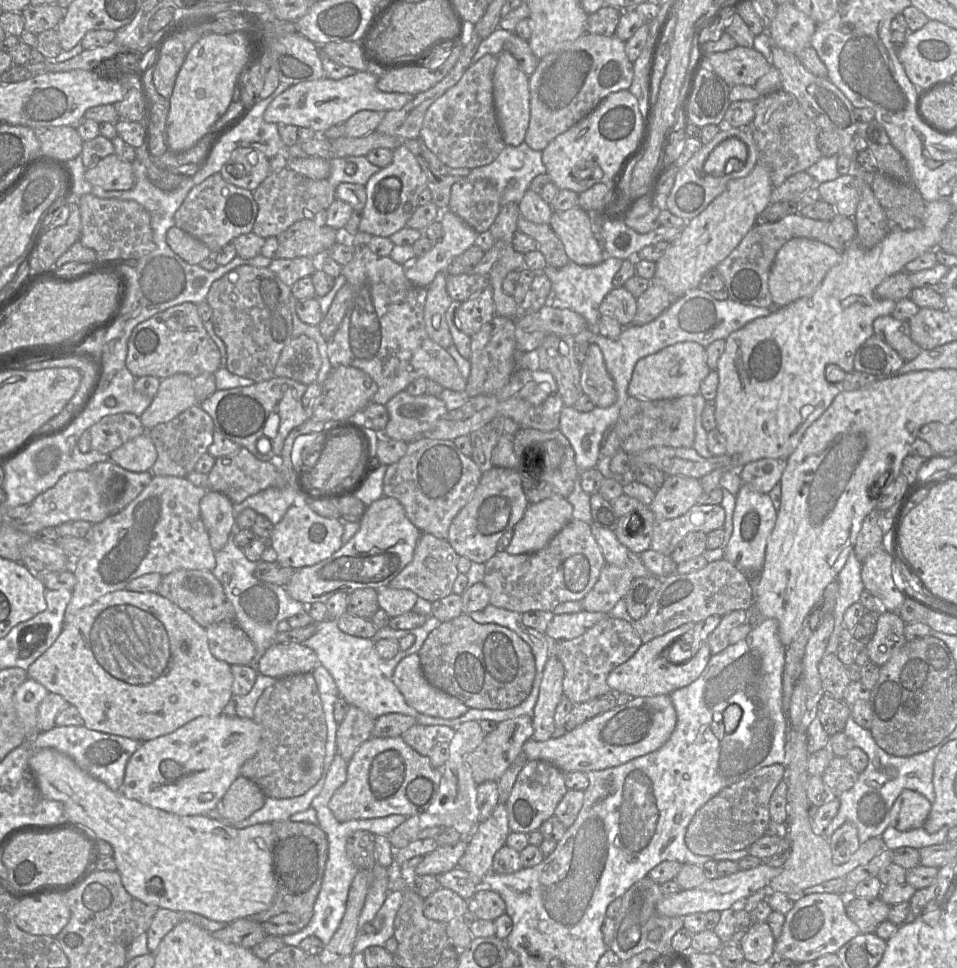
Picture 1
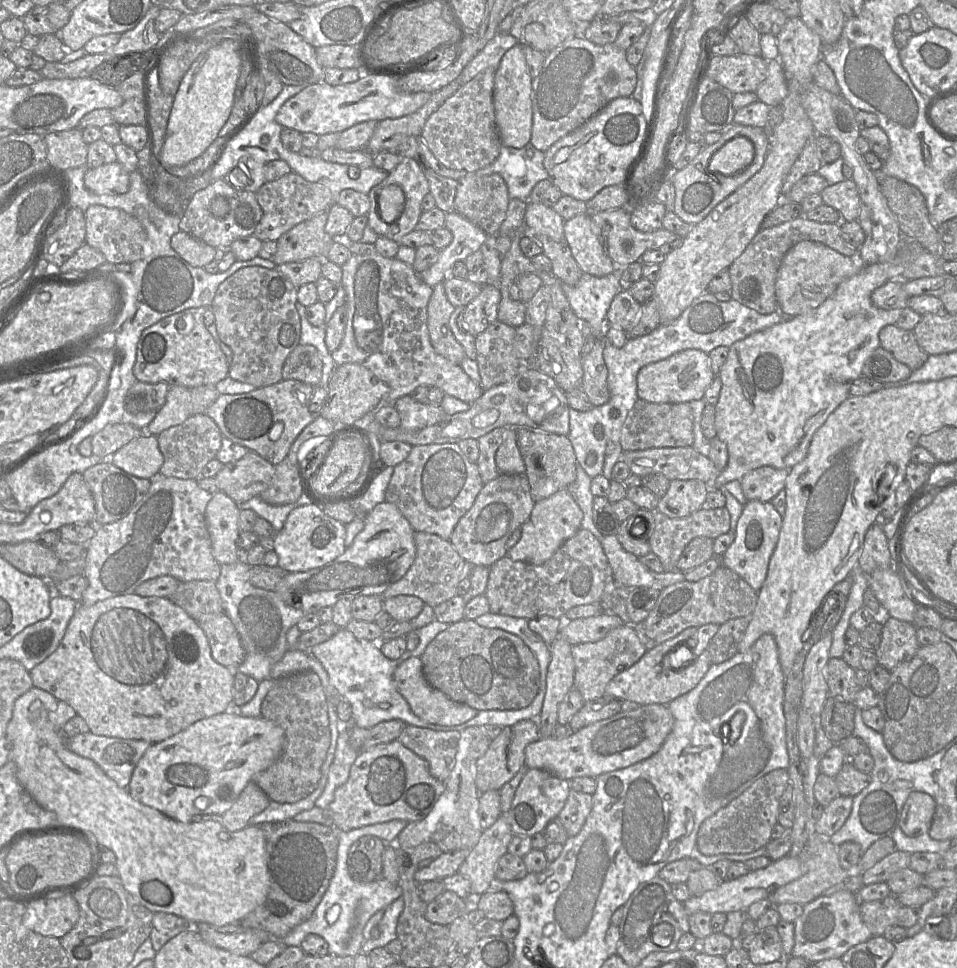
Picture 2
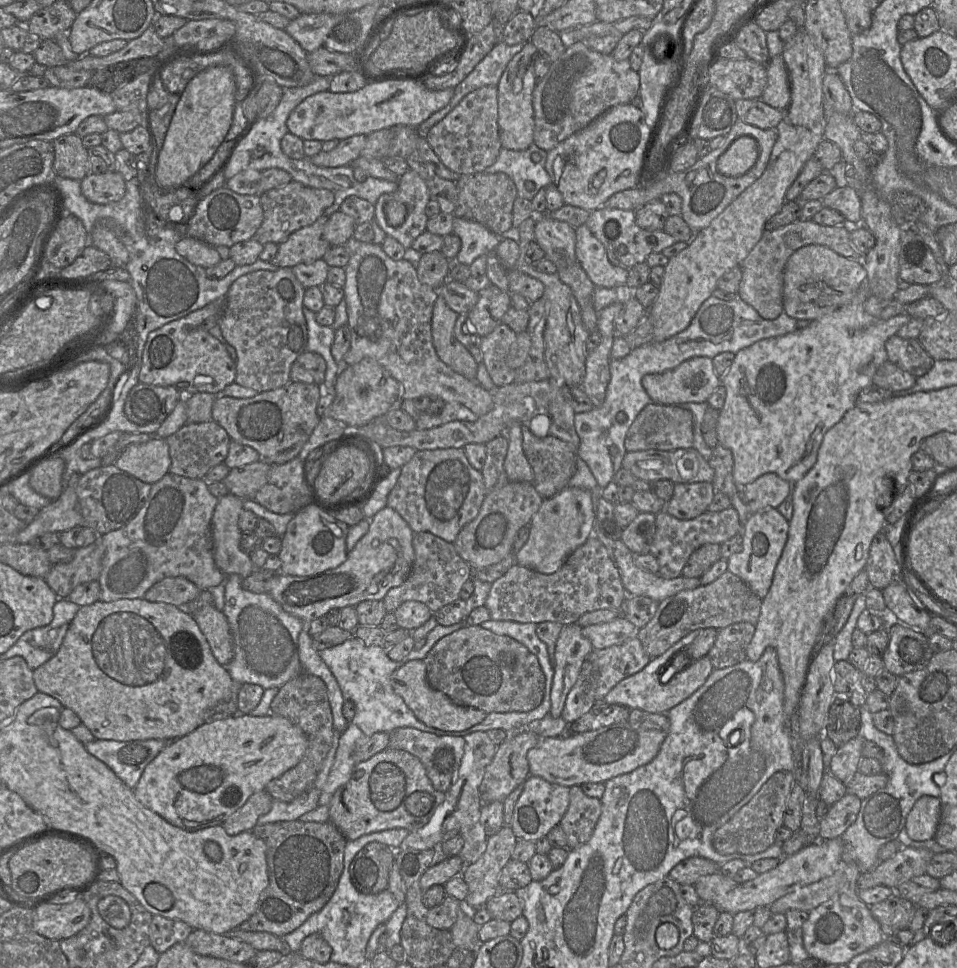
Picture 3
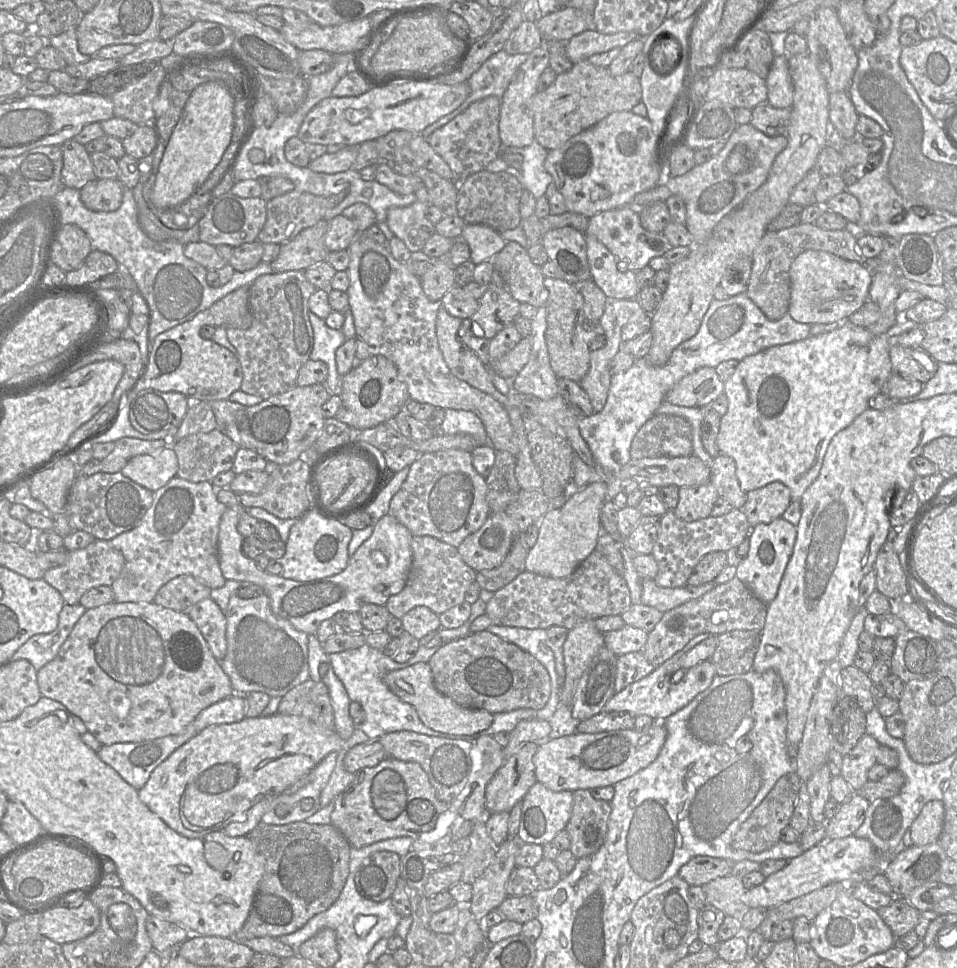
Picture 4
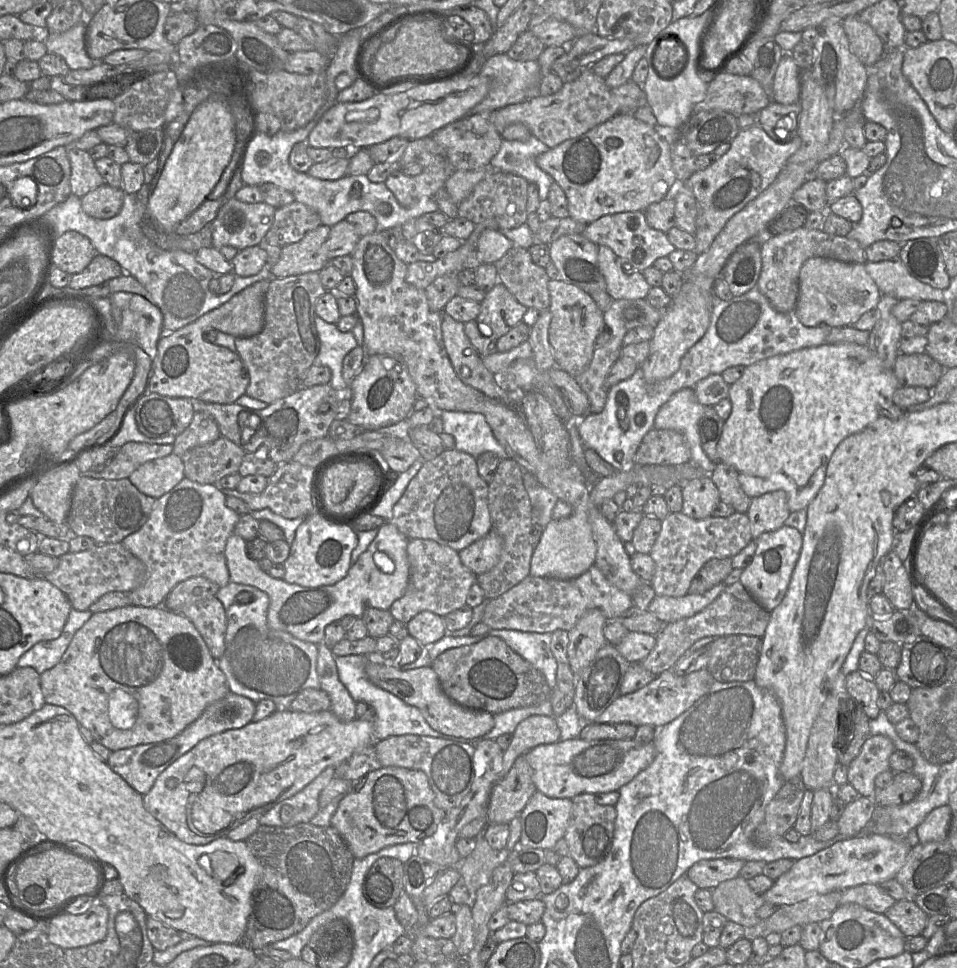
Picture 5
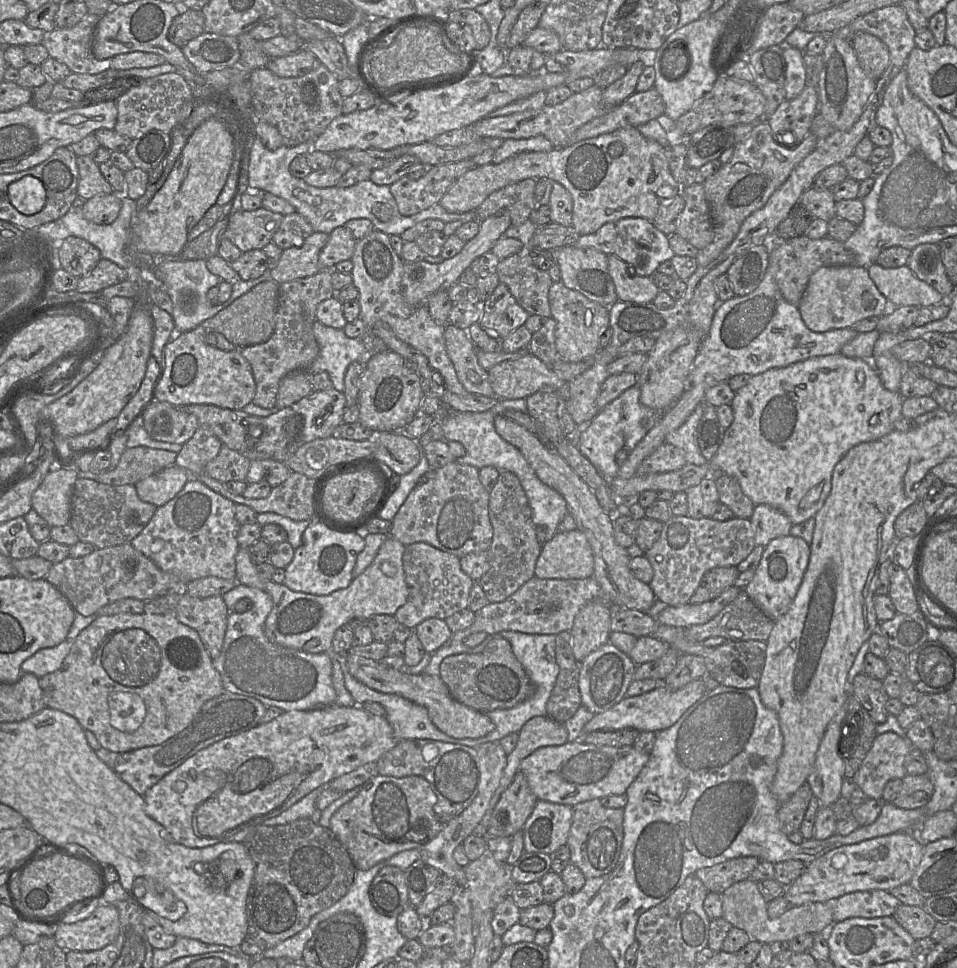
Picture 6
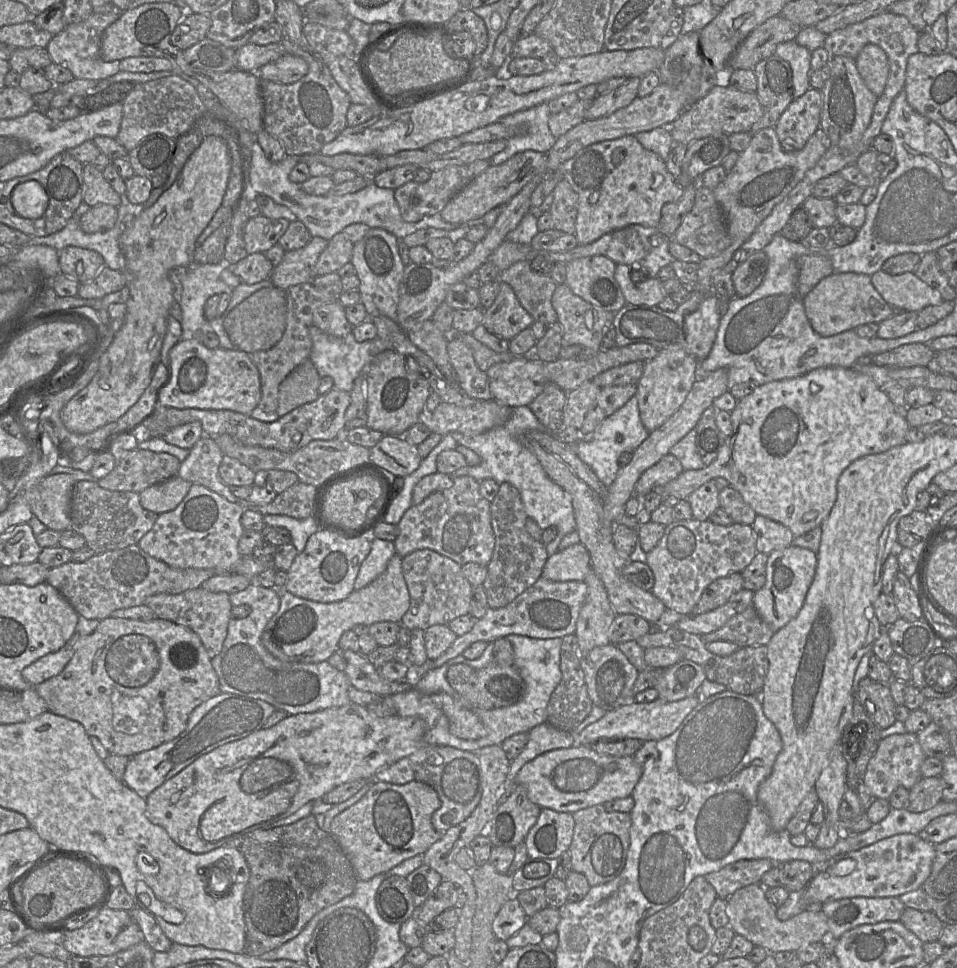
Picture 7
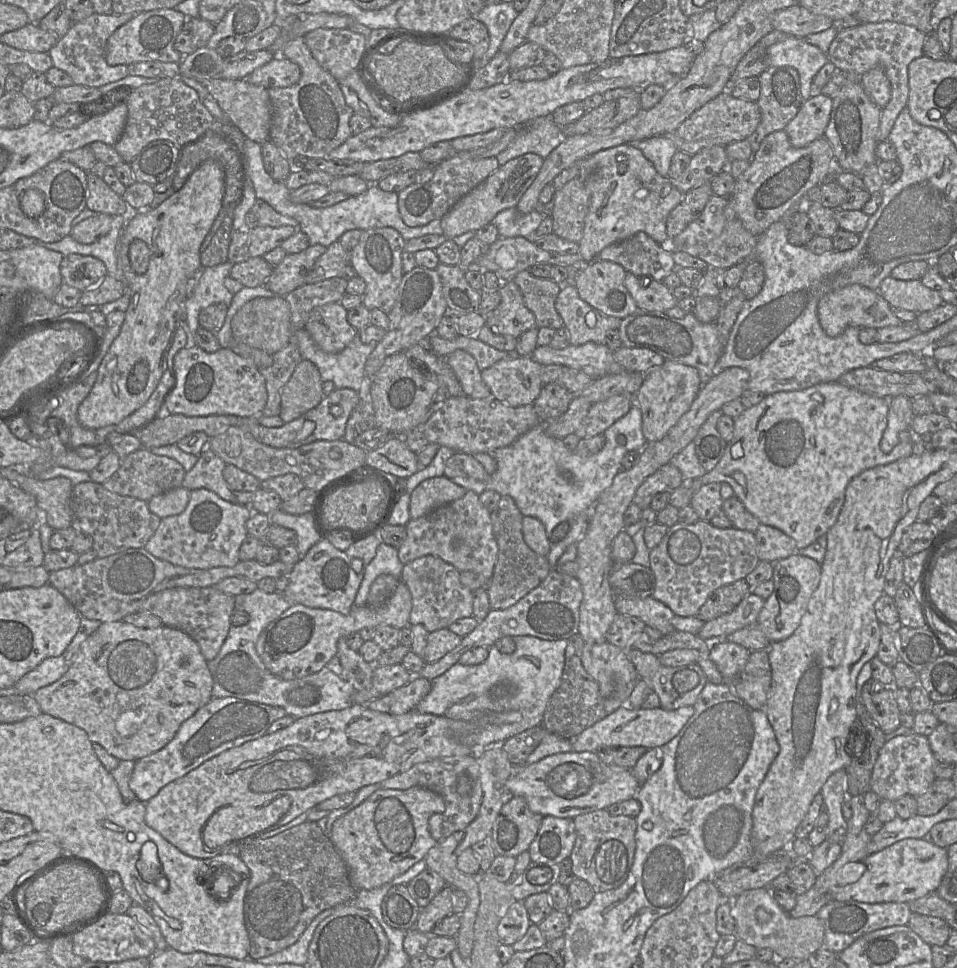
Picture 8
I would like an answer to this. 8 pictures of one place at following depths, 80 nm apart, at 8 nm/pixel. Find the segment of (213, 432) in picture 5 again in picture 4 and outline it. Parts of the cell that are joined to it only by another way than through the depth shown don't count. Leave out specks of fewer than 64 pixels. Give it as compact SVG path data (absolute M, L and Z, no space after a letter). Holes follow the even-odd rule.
M189 399L189 408L175 434L175 442L192 434L210 432L217 427L216 418L209 402Z

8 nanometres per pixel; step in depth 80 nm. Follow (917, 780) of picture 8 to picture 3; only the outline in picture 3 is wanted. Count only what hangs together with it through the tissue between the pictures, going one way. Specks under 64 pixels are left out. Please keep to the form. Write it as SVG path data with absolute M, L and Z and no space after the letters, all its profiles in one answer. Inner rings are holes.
M856 737L838 747L830 763L829 773L831 775L843 783L853 777L858 771L859 761L863 757L863 740L865 739L862 737Z

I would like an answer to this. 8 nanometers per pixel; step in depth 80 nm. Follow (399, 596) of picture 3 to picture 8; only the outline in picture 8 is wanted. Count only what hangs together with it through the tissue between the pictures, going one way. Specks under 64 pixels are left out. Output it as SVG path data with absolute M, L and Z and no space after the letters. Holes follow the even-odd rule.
M432 555L419 557L403 565L401 581L407 586L412 599L410 626L422 625L430 633L448 628L458 619L473 616L472 591L461 583L459 575L460 572L454 566Z

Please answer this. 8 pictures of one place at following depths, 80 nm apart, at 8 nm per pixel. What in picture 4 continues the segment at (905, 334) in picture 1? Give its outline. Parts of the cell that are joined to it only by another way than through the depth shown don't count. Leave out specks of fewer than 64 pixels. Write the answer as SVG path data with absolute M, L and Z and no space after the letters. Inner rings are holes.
M894 344L889 349L889 356L893 372L906 379L925 384L937 371L938 361L921 347Z

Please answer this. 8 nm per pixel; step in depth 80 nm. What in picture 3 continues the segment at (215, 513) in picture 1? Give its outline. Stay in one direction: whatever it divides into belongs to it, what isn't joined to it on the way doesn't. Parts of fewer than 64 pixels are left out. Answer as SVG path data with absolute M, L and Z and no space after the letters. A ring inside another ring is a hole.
M227 494L218 499L212 516L213 556L224 575L237 574L243 579L256 569L240 547L242 532L238 521L243 511L243 500Z

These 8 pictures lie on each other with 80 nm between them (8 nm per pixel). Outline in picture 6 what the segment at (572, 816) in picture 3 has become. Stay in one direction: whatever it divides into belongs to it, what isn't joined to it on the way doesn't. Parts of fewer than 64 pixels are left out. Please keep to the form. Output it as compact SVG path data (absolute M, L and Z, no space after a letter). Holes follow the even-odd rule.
M600 799L588 800L573 806L573 819L566 845L570 850L570 862L582 871L586 880L608 874L617 865L623 842L623 818L623 808L606 808Z

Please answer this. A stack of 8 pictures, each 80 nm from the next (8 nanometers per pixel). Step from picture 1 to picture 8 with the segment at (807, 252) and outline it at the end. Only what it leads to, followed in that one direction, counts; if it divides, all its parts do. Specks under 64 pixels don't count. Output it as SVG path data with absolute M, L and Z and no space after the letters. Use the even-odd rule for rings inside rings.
M851 284L825 294L818 302L817 315L822 329L829 337L840 335L850 326L881 329L904 323L897 318L893 308L878 291L871 290L859 284Z

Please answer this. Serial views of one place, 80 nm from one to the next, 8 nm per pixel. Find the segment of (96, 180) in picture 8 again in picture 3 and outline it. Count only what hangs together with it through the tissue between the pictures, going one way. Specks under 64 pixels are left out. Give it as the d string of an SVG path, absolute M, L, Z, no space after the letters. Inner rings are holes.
M76 133L60 136L52 144L56 176L81 182L91 173L88 150Z

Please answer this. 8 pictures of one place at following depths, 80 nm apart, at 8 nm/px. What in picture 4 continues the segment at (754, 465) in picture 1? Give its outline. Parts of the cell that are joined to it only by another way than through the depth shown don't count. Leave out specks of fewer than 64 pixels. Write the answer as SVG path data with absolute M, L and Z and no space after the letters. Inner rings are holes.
M771 482L746 493L742 511L751 527L780 518L791 503L791 491L781 482Z

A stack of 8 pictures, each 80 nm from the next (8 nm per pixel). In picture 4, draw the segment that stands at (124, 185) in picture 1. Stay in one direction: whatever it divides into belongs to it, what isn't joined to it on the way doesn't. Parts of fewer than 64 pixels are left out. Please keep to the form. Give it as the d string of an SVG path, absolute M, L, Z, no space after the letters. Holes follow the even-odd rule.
M95 179L80 190L84 206L95 212L116 211L122 204L124 186L118 179Z

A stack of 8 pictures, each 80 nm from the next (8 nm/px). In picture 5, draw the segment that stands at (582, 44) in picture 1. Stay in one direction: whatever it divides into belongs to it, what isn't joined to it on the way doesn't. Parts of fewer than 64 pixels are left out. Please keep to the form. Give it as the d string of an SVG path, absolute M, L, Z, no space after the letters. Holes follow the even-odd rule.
M589 67L583 68L576 80L564 83L555 94L539 95L492 112L490 122L500 134L511 124L523 124L532 136L552 149L566 140L585 134L618 114L632 115L635 110L645 105L645 93L632 79L619 87L611 88L607 86L604 78L594 74Z

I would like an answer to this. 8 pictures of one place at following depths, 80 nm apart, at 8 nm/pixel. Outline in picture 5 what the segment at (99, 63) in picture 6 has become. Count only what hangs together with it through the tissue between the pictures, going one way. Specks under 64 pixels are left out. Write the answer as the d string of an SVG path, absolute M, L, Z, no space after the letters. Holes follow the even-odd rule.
M86 20L79 22L61 34L49 34L46 30L41 30L40 32L47 51L61 56L68 64L70 70L90 69L103 62L103 60L91 58L86 51Z

